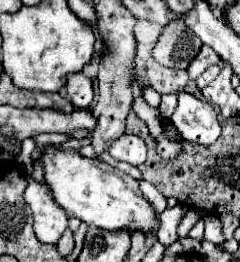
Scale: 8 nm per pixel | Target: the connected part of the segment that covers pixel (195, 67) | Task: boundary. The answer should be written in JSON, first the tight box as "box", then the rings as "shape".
{"box":[189,45,221,79],"shape":[[[203,45],[201,47],[201,51],[199,51],[199,55],[191,61],[191,65],[189,65],[189,77],[191,79],[197,79],[209,65],[213,65],[213,63],[221,63],[221,59],[219,59],[219,55],[215,55],[215,51],[211,49],[211,47],[207,47],[207,45]]]}

